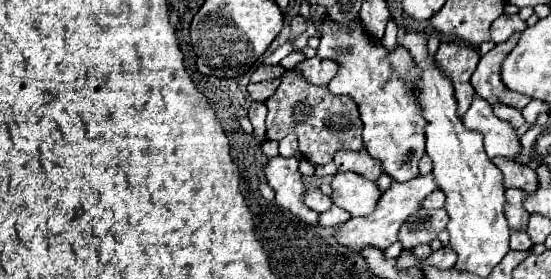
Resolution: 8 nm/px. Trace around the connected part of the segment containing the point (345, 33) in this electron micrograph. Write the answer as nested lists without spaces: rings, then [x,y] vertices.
[[[324,16],[324,26],[322,26],[322,38],[316,50],[318,56],[322,58],[332,58],[338,64],[338,74],[330,80],[330,92],[332,94],[346,94],[350,96],[358,106],[360,106],[360,118],[364,122],[364,148],[368,150],[368,154],[376,160],[382,162],[382,172],[388,174],[392,180],[396,182],[406,182],[418,176],[418,160],[424,154],[424,118],[422,118],[422,110],[418,108],[418,102],[414,100],[414,92],[412,86],[406,84],[410,80],[416,80],[416,66],[412,62],[412,56],[408,54],[406,48],[398,46],[396,52],[386,52],[384,46],[380,42],[372,42],[366,32],[362,30],[360,22],[356,24],[354,30],[344,30],[338,28],[328,16]]]

